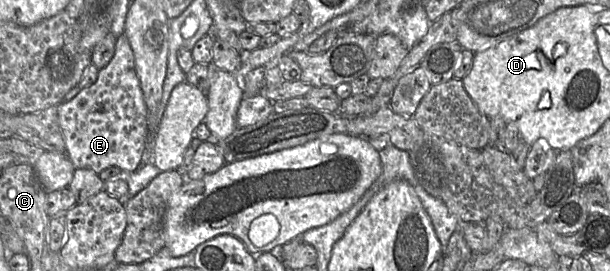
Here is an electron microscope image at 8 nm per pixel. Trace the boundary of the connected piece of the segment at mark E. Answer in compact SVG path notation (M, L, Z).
M125 34L117 37L114 56L105 67L99 69L96 82L82 89L71 100L59 103L57 114L65 141L65 153L75 169L89 169L99 174L108 167L117 166L128 174L139 167L147 144L148 111L135 70L133 51Z

